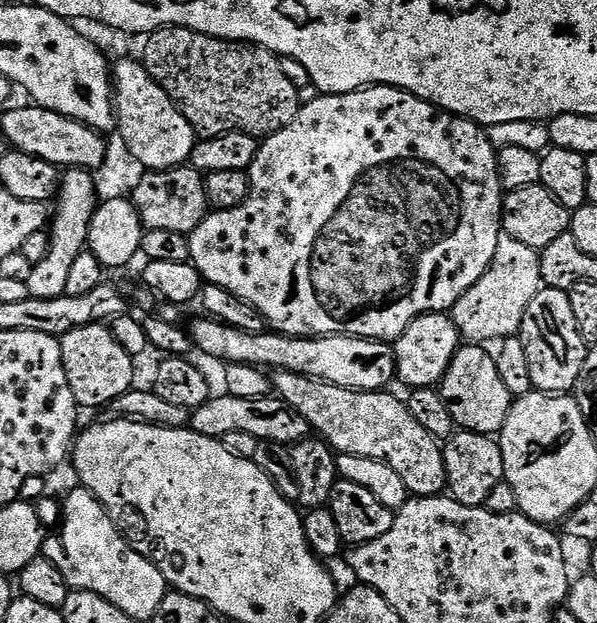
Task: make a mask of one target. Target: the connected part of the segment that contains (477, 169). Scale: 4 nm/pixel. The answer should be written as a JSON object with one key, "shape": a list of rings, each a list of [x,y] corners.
{"shape":[[[372,86],[370,88],[360,88],[358,92],[350,92],[349,94],[337,94],[336,96],[328,96],[326,94],[316,95],[316,100],[311,100],[302,105],[297,114],[297,118],[293,118],[293,122],[289,122],[289,126],[285,126],[279,132],[266,137],[260,143],[259,152],[255,156],[255,161],[251,164],[249,175],[251,177],[251,193],[247,195],[247,200],[241,206],[237,206],[233,210],[225,210],[224,212],[212,211],[201,222],[201,226],[197,226],[197,230],[190,233],[191,242],[191,259],[190,263],[195,265],[196,270],[203,275],[207,284],[216,284],[219,288],[229,290],[229,294],[233,294],[237,298],[241,298],[251,305],[256,312],[260,312],[264,321],[274,331],[283,333],[284,336],[360,336],[362,340],[382,340],[391,342],[398,337],[401,331],[401,323],[395,317],[395,308],[391,304],[387,304],[387,300],[391,300],[394,296],[407,296],[414,290],[415,284],[423,284],[426,280],[435,280],[431,284],[431,288],[435,291],[434,311],[446,313],[450,310],[455,301],[460,300],[466,292],[485,274],[485,270],[489,270],[489,266],[493,262],[493,254],[497,254],[497,242],[499,237],[504,235],[503,231],[503,198],[504,191],[499,181],[499,157],[497,149],[491,143],[490,135],[480,125],[475,124],[472,120],[466,120],[464,116],[455,116],[452,112],[445,112],[436,104],[425,102],[421,98],[417,98],[411,92],[405,92],[402,88],[388,88],[386,86]]]}

